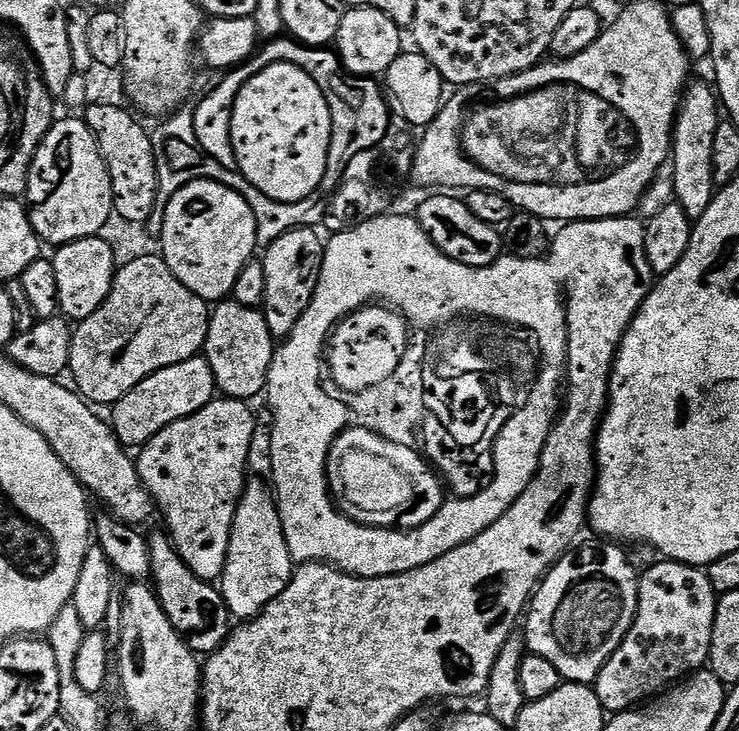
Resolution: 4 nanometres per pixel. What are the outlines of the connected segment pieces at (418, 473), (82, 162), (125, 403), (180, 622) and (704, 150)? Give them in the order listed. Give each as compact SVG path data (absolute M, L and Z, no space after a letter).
M349 426L332 443L328 452L328 478L328 491L332 494L339 488L364 488L368 496L344 496L338 500L339 511L355 514L359 524L401 530L417 528L430 522L441 507L437 480L420 463L418 454L406 444L396 444L365 428Z
M57 119L50 134L46 134L46 138L38 146L36 157L33 158L30 166L26 207L32 229L35 230L45 245L52 244L51 246L69 244L82 238L99 236L105 231L103 228L107 226L108 219L113 219L110 174L106 170L106 162L100 153L96 135L83 119Z
M197 354L186 362L178 362L150 374L145 380L138 382L134 390L130 390L116 404L111 405L112 433L120 439L125 449L139 450L150 442L150 438L154 438L154 434L166 430L166 426L190 414L198 414L202 406L217 399L217 396L214 370L210 370L210 362L203 355Z
M167 531L148 532L146 537L152 571L150 584L155 591L160 609L166 614L166 618L170 618L170 626L174 626L176 633L187 642L191 652L197 654L217 652L230 635L228 607L220 597L219 587L215 583L198 578L198 574L194 574L194 570L186 566L182 554L178 554Z
M689 83L685 87L680 107L676 109L676 123L672 125L672 192L675 203L682 206L688 219L695 222L710 210L710 202L715 198L718 186L714 182L714 134L722 122L722 105L718 92L711 83Z

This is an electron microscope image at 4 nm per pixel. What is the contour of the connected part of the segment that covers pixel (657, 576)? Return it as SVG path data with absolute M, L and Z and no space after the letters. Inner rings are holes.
M667 558L659 562L661 564L652 564L645 572L639 573L638 606L634 622L626 638L622 638L618 650L614 650L614 654L608 659L606 666L602 666L596 679L594 687L605 713L615 714L635 709L641 702L663 693L669 686L683 681L693 672L701 671L708 663L718 593L714 586L710 586L707 571L691 564L678 564Z

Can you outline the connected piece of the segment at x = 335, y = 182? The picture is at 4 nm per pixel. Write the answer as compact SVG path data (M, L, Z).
M333 131L332 145L328 151L328 169L318 186L318 190L306 202L280 204L277 200L266 198L266 194L262 194L262 190L258 190L252 184L244 182L239 185L239 192L246 198L246 202L252 208L252 213L256 216L257 249L267 250L275 240L282 238L282 234L292 232L296 228L309 227L313 222L319 221L323 217L328 201L332 199L333 194L336 193L336 187L340 184L346 157L349 153L360 152L360 140L364 140L364 144L368 144L368 136L355 136L355 134L352 136L340 136L336 131Z

